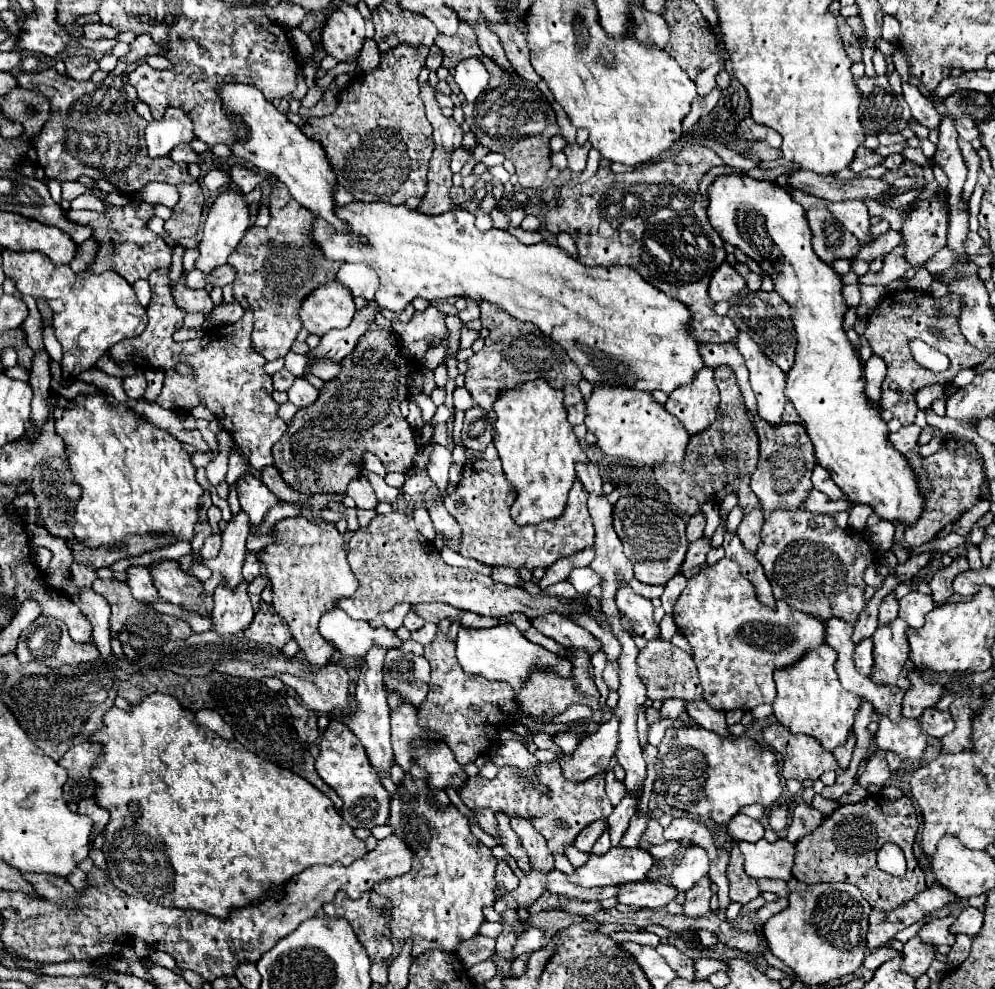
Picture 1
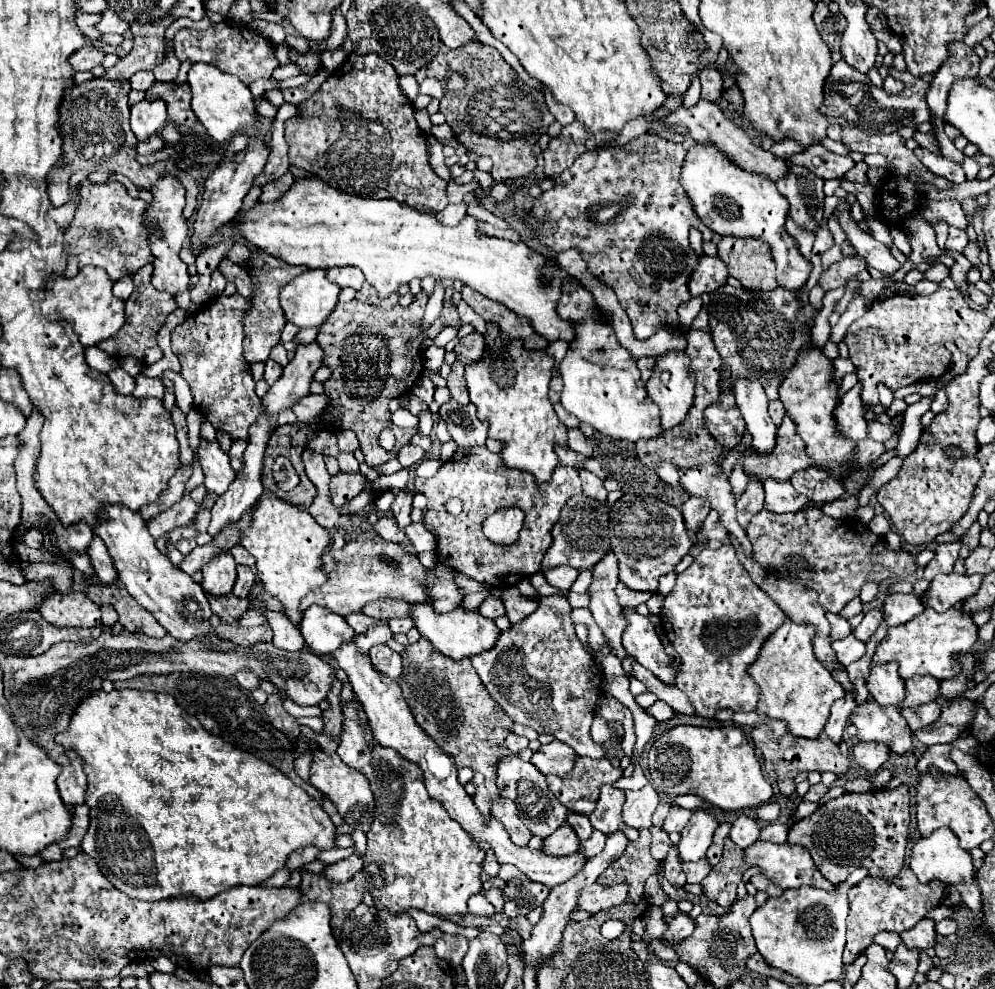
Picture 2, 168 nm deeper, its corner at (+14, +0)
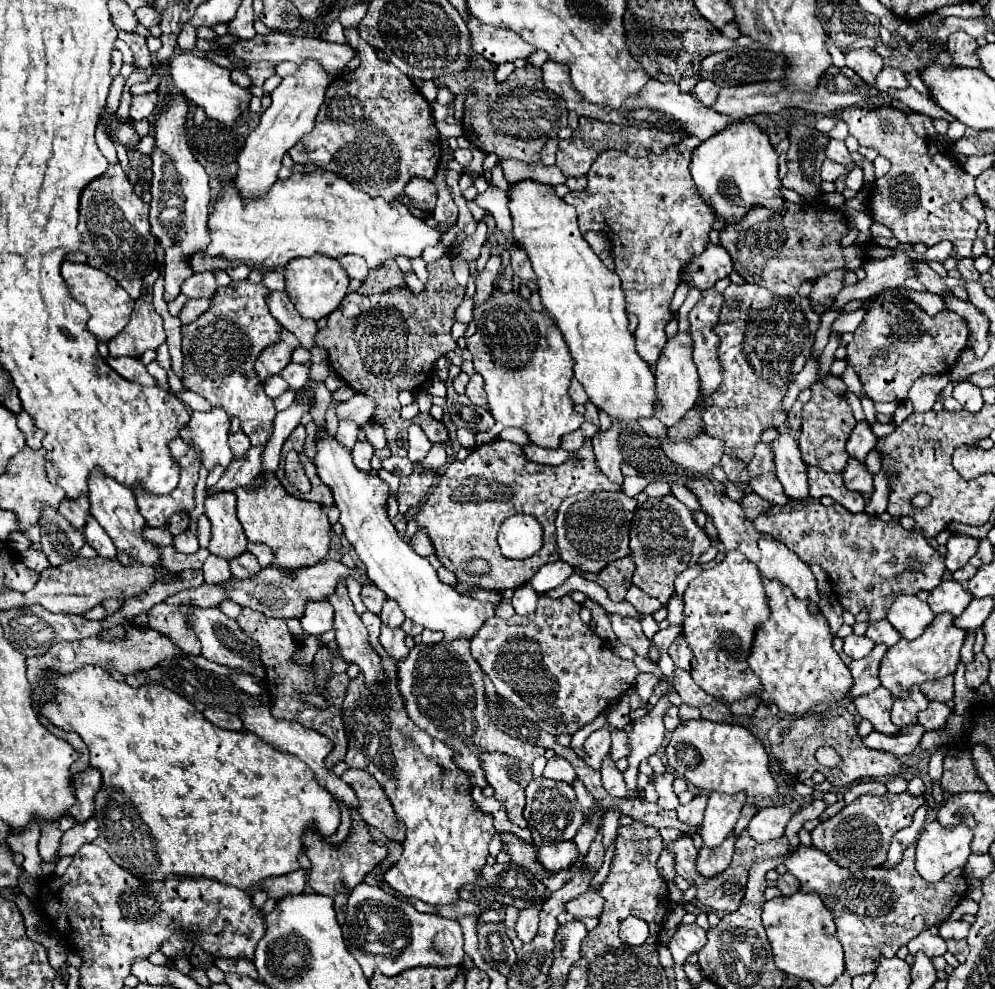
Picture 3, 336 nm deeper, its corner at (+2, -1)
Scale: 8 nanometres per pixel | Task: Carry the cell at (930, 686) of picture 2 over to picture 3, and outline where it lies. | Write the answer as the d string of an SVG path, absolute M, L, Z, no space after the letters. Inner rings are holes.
M946 676L942 680L930 680L920 686L920 690L926 694L928 700L938 700L938 702L950 702L954 696L954 678Z

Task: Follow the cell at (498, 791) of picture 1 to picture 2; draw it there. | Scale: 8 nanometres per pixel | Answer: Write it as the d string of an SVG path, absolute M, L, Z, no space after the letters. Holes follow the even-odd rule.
M578 757L570 773L558 777L548 775L548 787L566 809L590 815L596 809L602 783L614 783L622 777L622 769L610 765L608 759Z

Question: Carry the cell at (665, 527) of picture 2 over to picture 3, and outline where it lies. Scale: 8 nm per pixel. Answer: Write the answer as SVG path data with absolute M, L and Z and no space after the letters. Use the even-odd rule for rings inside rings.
M668 494L662 498L648 498L636 508L630 524L630 556L636 564L632 584L666 604L674 594L674 578L688 568L688 564L682 562L682 556L690 554L690 560L698 560L708 546L710 540L706 532L696 524L688 506L684 506L676 496Z

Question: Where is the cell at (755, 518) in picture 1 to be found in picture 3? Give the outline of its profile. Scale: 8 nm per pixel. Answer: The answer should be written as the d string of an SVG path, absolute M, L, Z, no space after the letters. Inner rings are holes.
M758 442L756 446L756 454L752 458L752 462L748 464L748 476L750 478L758 478L764 474L774 474L774 458L772 458L772 450L770 444L762 444Z

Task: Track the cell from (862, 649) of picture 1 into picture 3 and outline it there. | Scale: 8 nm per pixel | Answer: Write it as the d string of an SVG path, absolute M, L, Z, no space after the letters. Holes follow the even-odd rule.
M852 634L852 636L844 638L844 652L848 656L852 656L854 660L860 660L860 658L868 656L872 648L874 648L874 642L870 642L870 638L866 638L866 636Z

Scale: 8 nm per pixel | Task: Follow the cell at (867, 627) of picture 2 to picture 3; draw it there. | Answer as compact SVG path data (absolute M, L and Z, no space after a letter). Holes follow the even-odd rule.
M878 620L878 622L870 622L866 636L870 640L874 640L876 644L886 644L886 646L894 646L900 640L898 630L888 622L888 620Z

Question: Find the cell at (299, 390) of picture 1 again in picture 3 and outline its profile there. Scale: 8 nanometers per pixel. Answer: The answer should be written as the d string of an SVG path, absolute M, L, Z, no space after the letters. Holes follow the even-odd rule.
M354 394L350 400L340 402L336 406L336 416L338 418L348 418L348 420L356 422L358 426L368 424L372 414L374 414L374 400L366 398L364 394Z

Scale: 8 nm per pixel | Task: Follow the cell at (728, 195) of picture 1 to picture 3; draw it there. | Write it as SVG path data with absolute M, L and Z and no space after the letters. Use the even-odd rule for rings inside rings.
M736 122L702 142L690 164L692 178L700 198L714 210L726 224L742 222L748 210L762 206L772 212L786 212L786 200L782 196L782 180L778 176L778 154L768 142L768 136L754 124Z

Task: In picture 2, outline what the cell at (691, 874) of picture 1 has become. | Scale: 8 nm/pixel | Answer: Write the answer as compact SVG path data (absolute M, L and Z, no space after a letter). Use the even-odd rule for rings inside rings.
M696 809L682 829L682 841L678 845L678 853L682 861L698 861L706 855L708 847L712 845L712 835L718 827L718 821L712 811Z

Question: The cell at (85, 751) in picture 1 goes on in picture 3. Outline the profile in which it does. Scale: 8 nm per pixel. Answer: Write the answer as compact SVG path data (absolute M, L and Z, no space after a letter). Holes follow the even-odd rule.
M90 766L84 772L76 774L74 784L76 784L76 804L68 812L76 818L76 822L82 822L94 814L94 796L102 784L98 768Z

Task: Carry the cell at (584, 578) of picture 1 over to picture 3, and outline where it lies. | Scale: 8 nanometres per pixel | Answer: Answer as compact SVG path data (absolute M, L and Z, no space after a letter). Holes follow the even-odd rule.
M558 560L554 564L542 566L542 570L538 570L538 574L534 574L530 584L534 586L534 590L538 590L538 594L544 594L544 592L548 592L552 588L562 586L572 574L576 574L574 566Z

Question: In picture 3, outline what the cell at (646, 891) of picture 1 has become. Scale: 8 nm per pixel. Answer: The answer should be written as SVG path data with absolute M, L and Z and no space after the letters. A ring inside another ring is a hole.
M586 892L580 894L578 898L570 900L566 904L566 912L570 912L576 918L584 918L584 916L600 916L604 910L606 900L600 896L600 892Z

